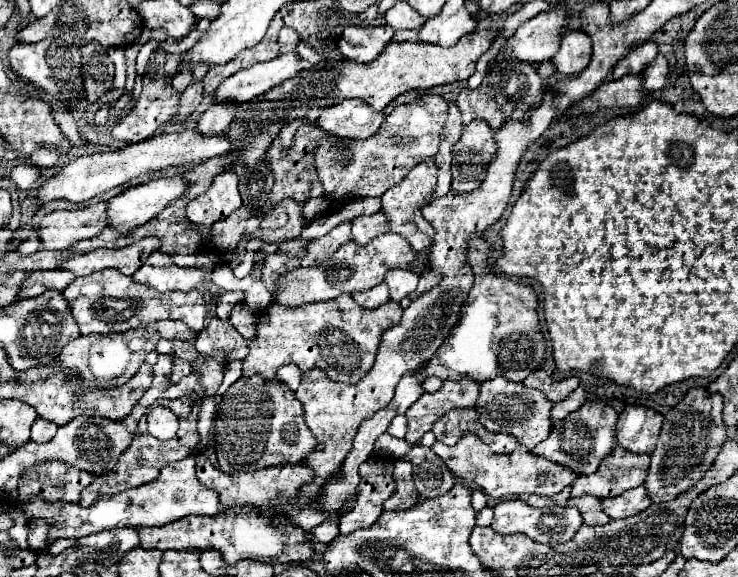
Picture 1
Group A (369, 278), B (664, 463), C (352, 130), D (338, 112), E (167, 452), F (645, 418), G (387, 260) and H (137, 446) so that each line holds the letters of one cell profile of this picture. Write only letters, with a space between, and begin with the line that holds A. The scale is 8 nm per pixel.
A G
B
C D
E H
F

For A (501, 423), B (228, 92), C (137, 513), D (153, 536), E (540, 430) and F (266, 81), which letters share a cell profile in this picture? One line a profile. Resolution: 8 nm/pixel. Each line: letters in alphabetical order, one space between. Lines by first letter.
A E
B F
C
D

